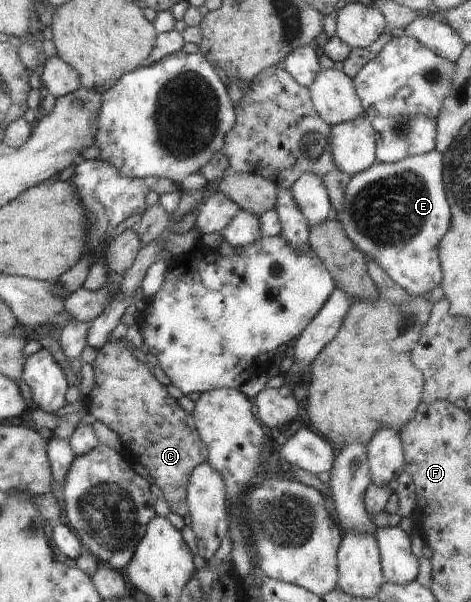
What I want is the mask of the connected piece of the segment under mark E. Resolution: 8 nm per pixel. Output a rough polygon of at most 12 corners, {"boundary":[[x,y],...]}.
{"boundary":[[436,150],[351,176],[336,219],[411,297],[443,279]]}

